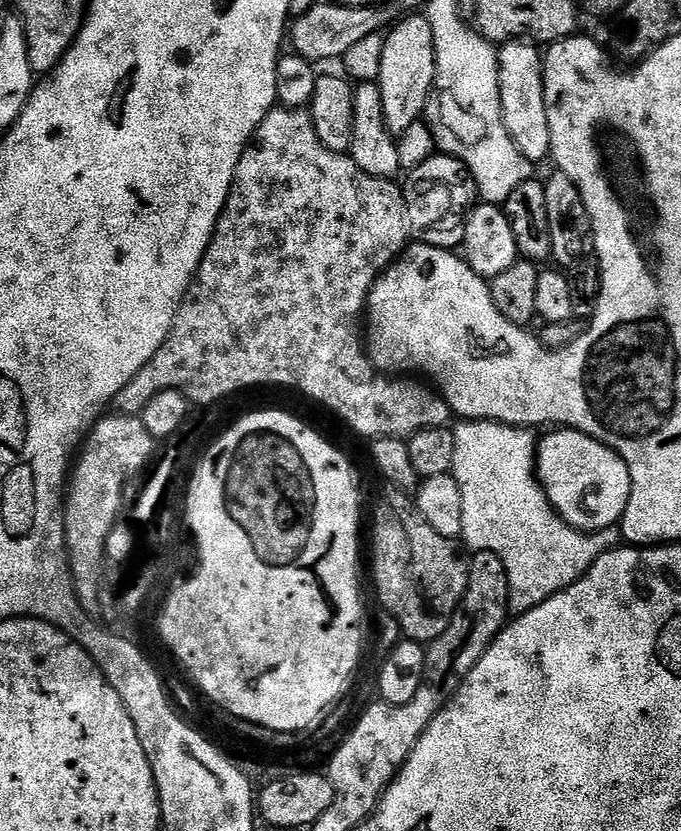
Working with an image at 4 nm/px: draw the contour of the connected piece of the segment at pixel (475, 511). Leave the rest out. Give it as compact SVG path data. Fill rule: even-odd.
M464 420L452 428L454 434L454 466L451 475L462 490L462 530L459 539L472 552L493 552L502 558L508 579L508 606L513 613L523 614L536 608L552 596L563 592L580 580L604 552L621 543L616 528L605 532L580 532L571 528L554 510L546 498L544 487L536 479L536 449L538 436L533 429L515 428L512 424L497 424L495 420Z

